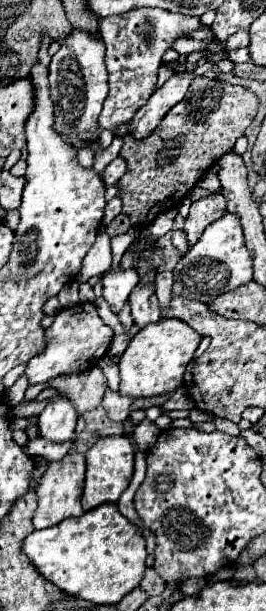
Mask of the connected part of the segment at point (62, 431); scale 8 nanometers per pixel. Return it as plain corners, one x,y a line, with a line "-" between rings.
66,395
54,397
38,417
40,435
48,441
68,441
74,437
74,425
78,421
76,407

